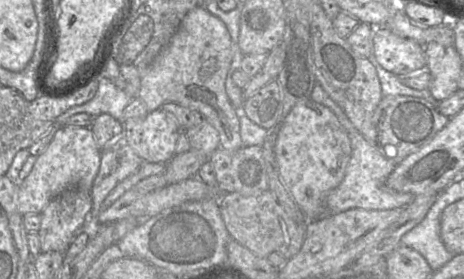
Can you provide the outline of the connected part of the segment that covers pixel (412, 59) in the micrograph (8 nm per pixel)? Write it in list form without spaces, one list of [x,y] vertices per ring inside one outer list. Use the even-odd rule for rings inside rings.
[[[376,26],[373,59],[385,70],[406,75],[426,69],[424,45],[401,37],[385,26]]]

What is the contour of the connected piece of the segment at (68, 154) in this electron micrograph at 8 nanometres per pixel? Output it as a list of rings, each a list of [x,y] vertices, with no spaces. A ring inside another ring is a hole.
[[[71,126],[58,128],[44,152],[36,157],[35,164],[29,175],[17,186],[17,212],[21,216],[40,214],[52,199],[72,187],[78,187],[89,192],[98,174],[100,161],[101,150],[89,128]]]

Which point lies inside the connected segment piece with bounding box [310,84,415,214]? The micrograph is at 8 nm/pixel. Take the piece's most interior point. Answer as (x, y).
(363, 186)

